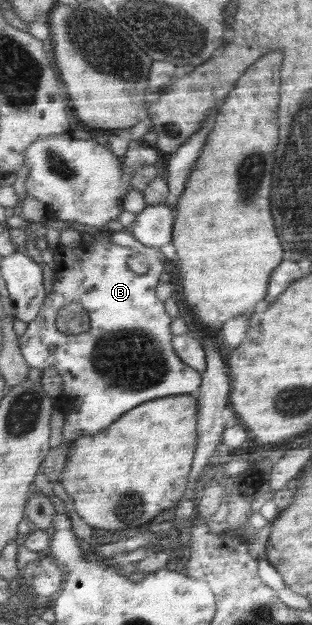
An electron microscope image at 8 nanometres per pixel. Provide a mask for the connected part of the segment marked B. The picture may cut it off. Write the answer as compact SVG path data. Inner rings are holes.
M97 235L84 236L79 246L75 249L65 248L59 244L54 250L53 257L53 262L55 263L55 270L53 270L53 291L47 295L46 300L44 299L40 314L36 316L36 320L28 323L25 333L18 336L20 351L25 357L27 364L30 367L41 370L49 368L50 366L57 368L57 372L59 372L63 378L63 392L60 395L63 396L63 398L67 398L67 402L73 400L73 408L69 408L69 412L65 415L63 424L62 442L65 442L65 444L71 444L73 441L77 440L77 438L85 436L85 434L95 434L95 432L99 432L99 430L105 430L105 428L111 426L121 414L125 414L127 410L139 406L141 402L173 395L193 395L197 393L198 388L202 384L202 373L187 366L187 364L185 364L178 356L175 356L175 351L172 347L173 334L169 332L171 315L166 311L166 308L163 308L163 302L157 302L157 298L155 298L155 294L153 294L153 292L155 292L155 286L159 284L159 274L164 272L163 264L159 264L159 262L151 263L143 274L137 274L136 272L129 270L129 265L127 264L129 258L133 256L133 253L134 250L132 248L117 246L114 243L110 243L107 239L97 239ZM69 303L82 304L85 307L85 310L88 310L91 327L86 333L82 333L81 335L66 335L65 333L59 332L59 329L56 327L56 316L58 315L59 309ZM51 345L57 346L57 349L53 354L49 353L49 346Z

